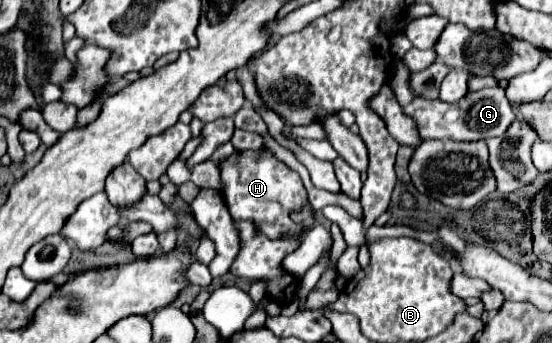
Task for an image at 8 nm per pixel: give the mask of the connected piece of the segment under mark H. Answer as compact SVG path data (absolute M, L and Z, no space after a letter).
M271 149L261 151L233 151L219 163L221 193L235 221L251 221L259 235L269 239L285 239L303 233L303 225L291 219L293 211L309 205L307 189L297 171L289 169L275 157Z

